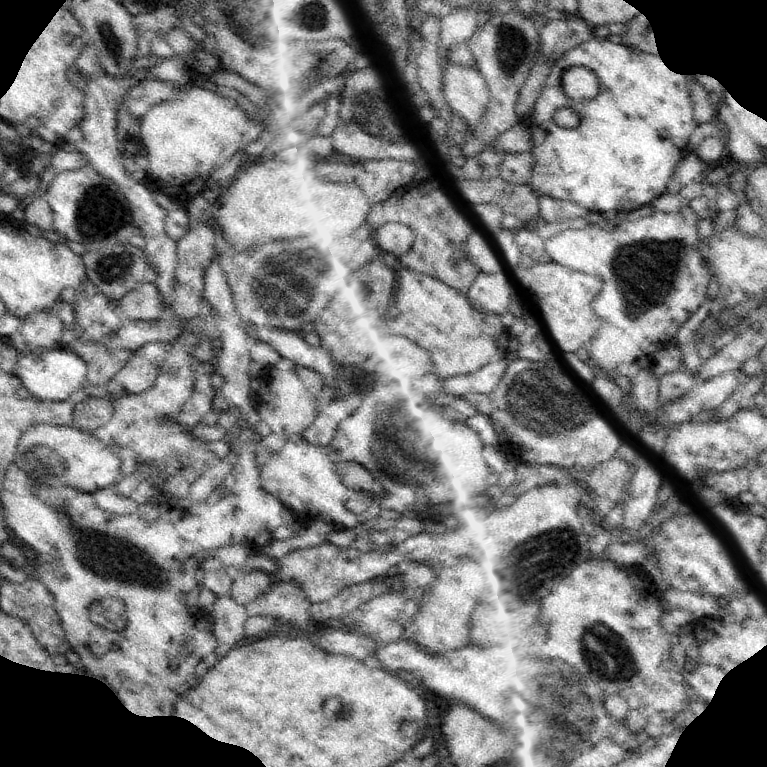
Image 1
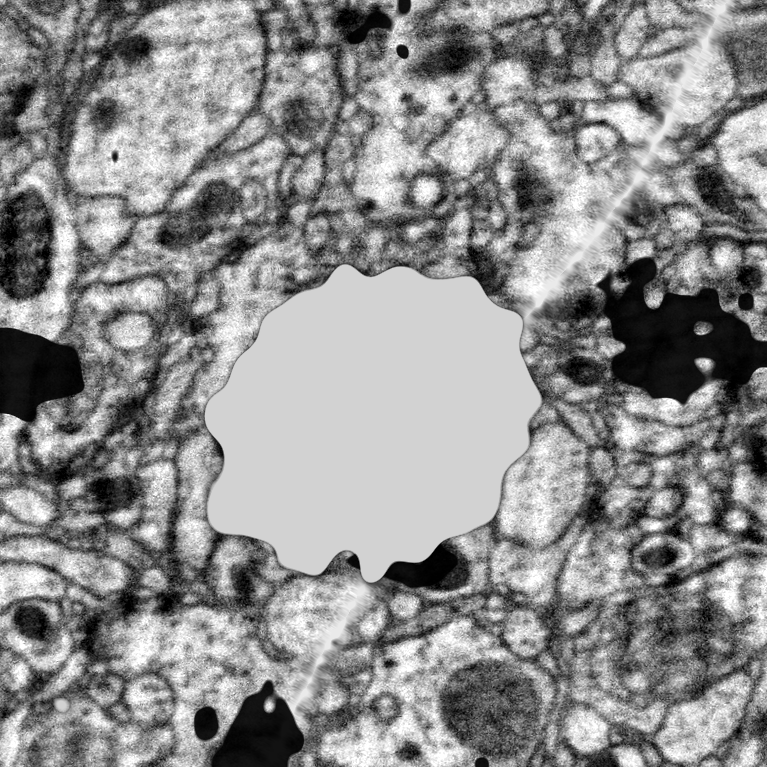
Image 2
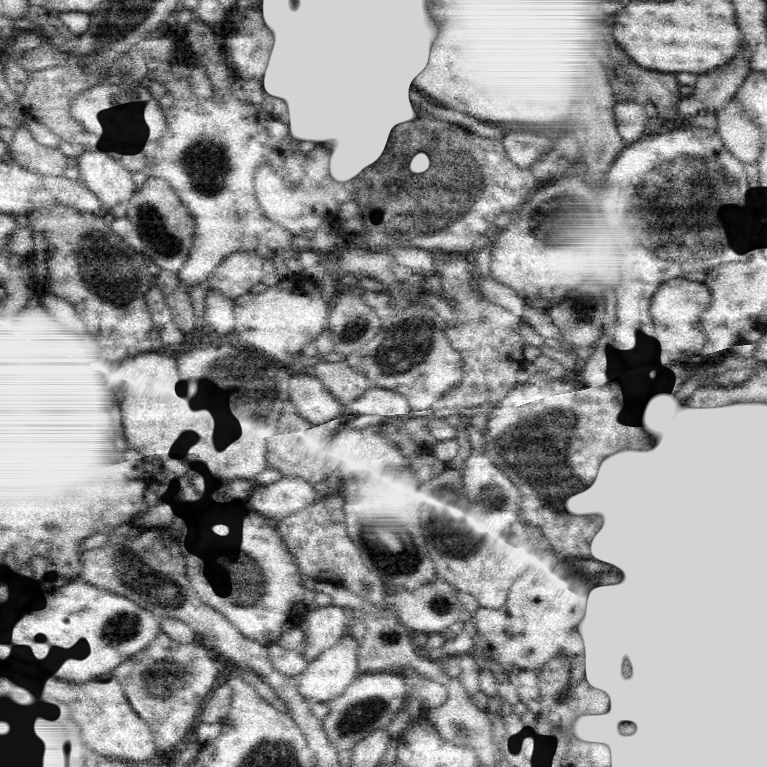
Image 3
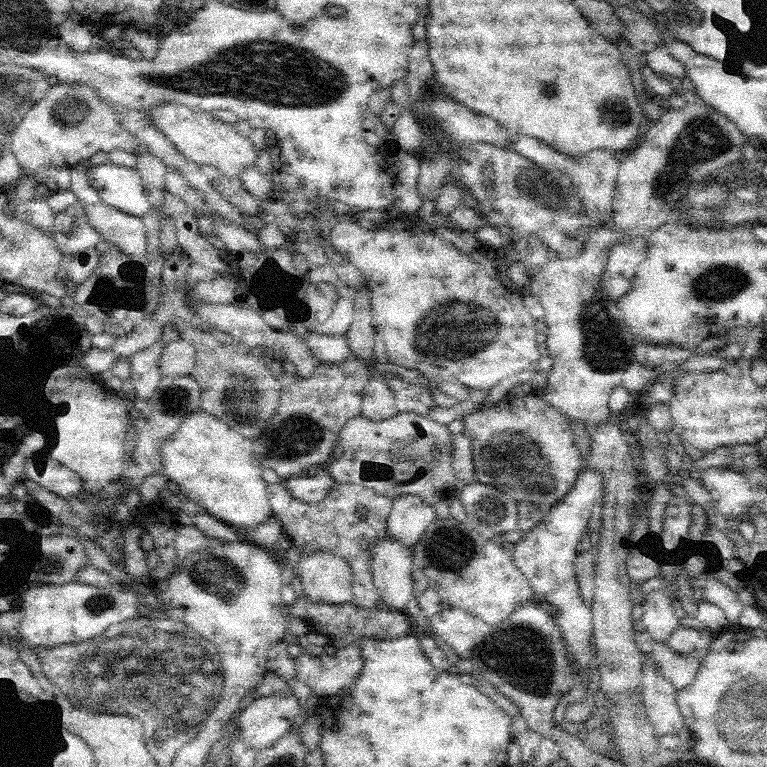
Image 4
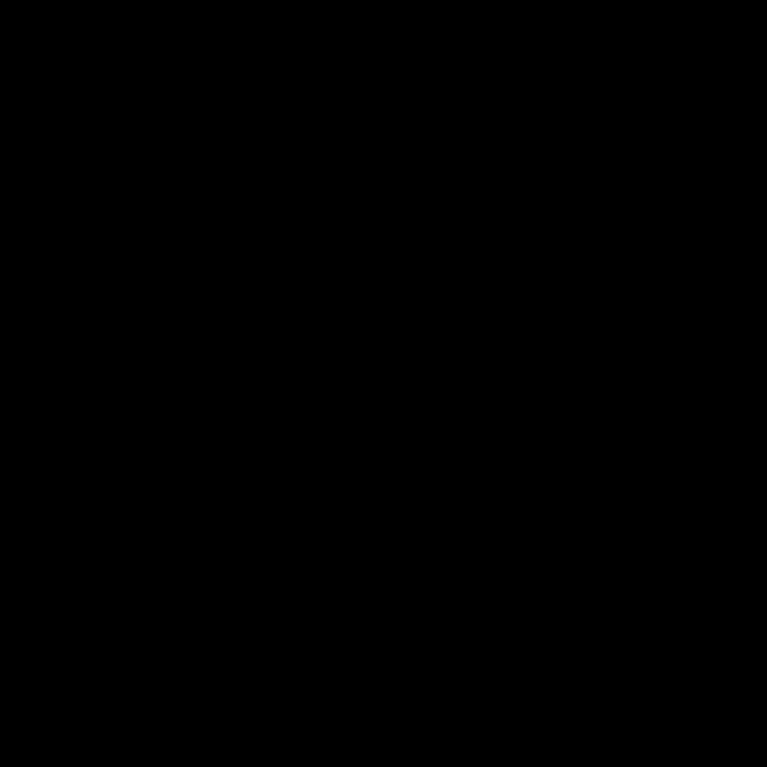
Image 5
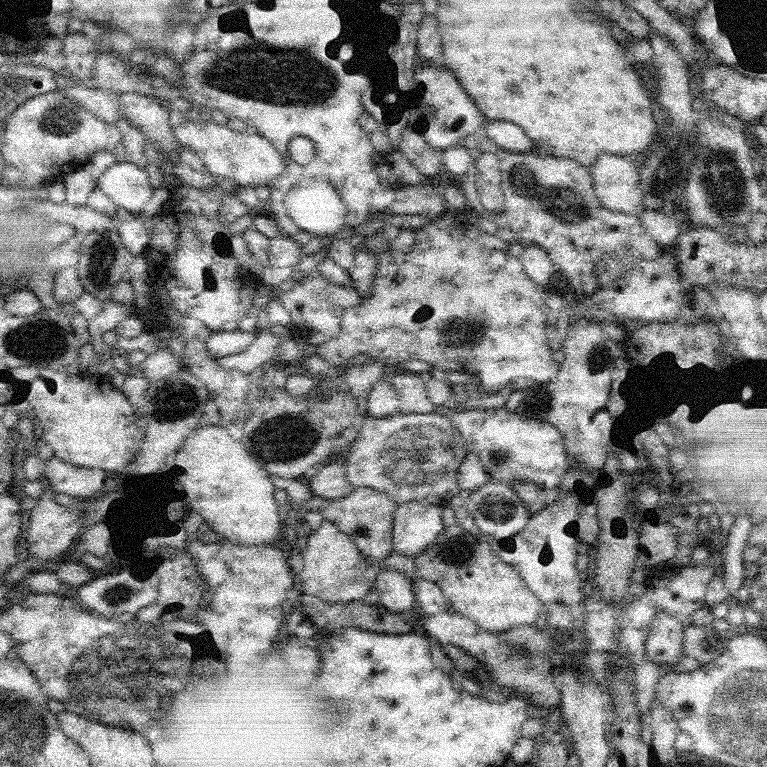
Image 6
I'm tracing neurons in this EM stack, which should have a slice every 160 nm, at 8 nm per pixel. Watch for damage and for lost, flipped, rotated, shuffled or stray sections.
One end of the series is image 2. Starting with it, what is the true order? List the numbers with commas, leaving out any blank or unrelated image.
2, 6, 4, 1, 3

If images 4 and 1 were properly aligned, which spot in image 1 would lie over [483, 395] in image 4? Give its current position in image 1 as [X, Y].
[482, 433]

